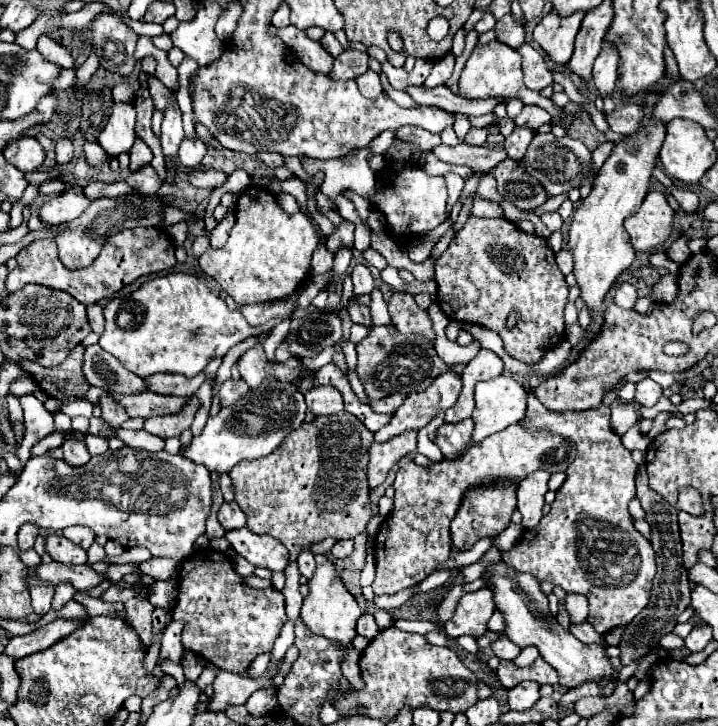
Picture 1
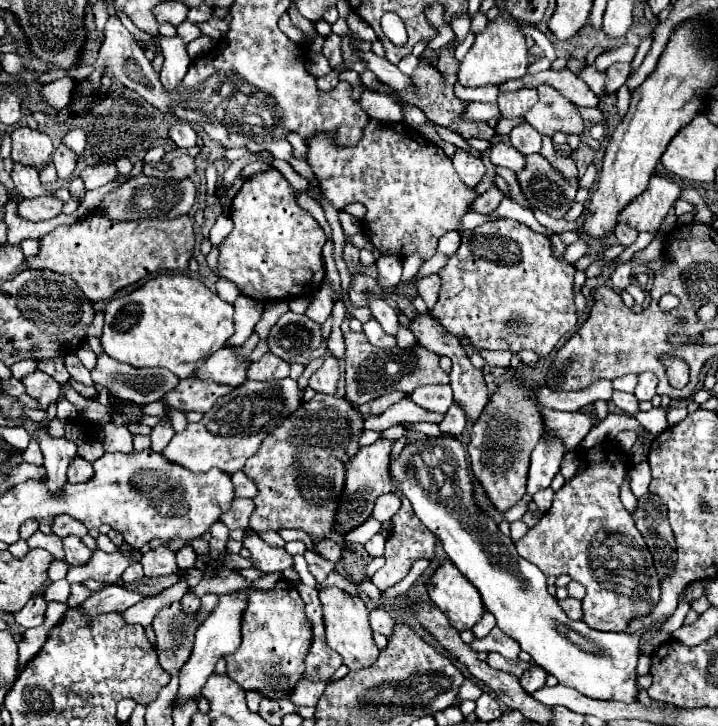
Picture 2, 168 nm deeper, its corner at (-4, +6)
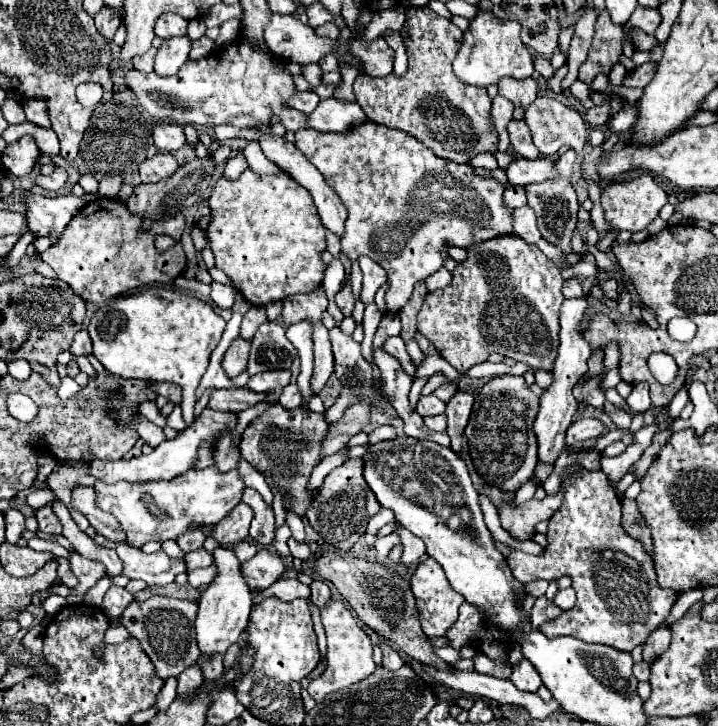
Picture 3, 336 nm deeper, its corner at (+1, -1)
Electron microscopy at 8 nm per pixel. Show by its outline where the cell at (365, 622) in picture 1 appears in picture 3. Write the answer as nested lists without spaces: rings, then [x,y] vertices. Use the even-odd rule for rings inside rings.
[[[379,642],[379,648],[383,650],[383,666],[389,670],[397,670],[399,666],[403,666],[403,658],[399,656],[397,650],[393,650],[387,642]]]

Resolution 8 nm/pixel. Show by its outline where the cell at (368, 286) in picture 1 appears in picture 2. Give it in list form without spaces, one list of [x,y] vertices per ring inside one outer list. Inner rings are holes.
[[[370,299],[370,309],[372,309],[372,315],[374,319],[382,325],[382,329],[388,333],[388,335],[396,335],[398,333],[398,317],[396,317],[396,311],[388,305],[386,299]]]

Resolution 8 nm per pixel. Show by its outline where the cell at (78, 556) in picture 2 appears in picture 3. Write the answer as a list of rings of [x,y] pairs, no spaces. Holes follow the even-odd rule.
[[[69,552],[69,562],[71,562],[71,572],[77,576],[79,584],[73,588],[71,596],[67,596],[69,604],[81,604],[85,592],[99,580],[99,576],[105,574],[103,564],[91,562],[89,558],[83,558],[79,552]]]

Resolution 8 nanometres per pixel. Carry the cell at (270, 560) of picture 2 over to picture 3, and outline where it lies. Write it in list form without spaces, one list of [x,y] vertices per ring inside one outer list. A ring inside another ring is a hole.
[[[261,548],[251,560],[241,566],[241,572],[249,588],[269,588],[285,572],[285,562],[279,554]]]

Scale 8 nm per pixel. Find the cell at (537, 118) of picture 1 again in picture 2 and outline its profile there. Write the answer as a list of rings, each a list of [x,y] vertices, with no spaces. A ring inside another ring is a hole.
[[[518,89],[518,91],[500,91],[498,105],[502,111],[502,117],[516,119],[524,117],[526,111],[530,111],[532,105],[536,105],[538,91],[536,89]]]

